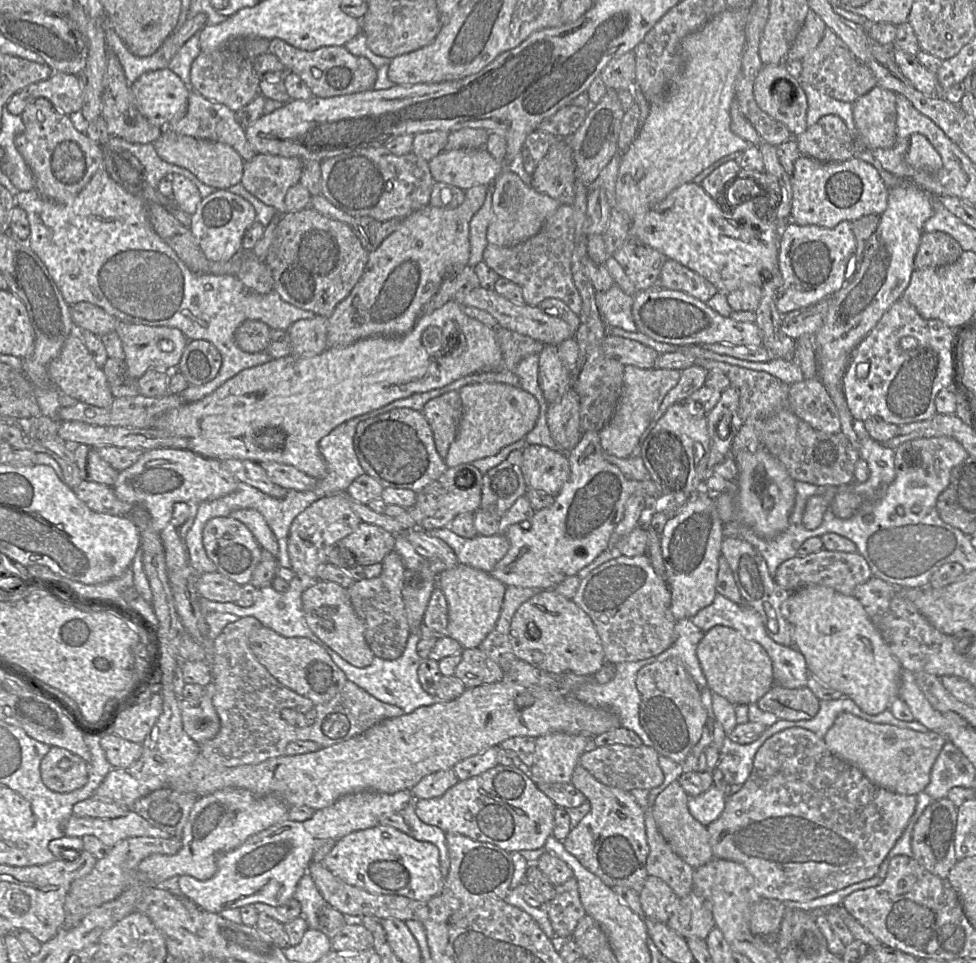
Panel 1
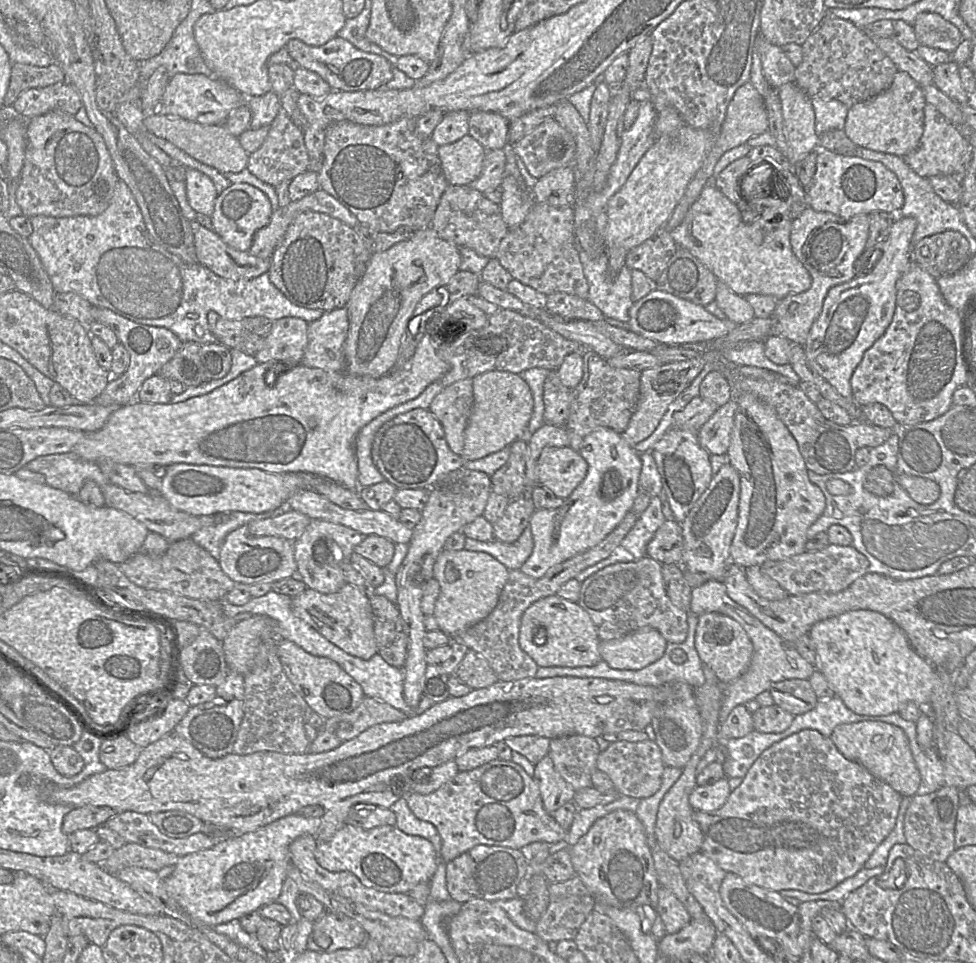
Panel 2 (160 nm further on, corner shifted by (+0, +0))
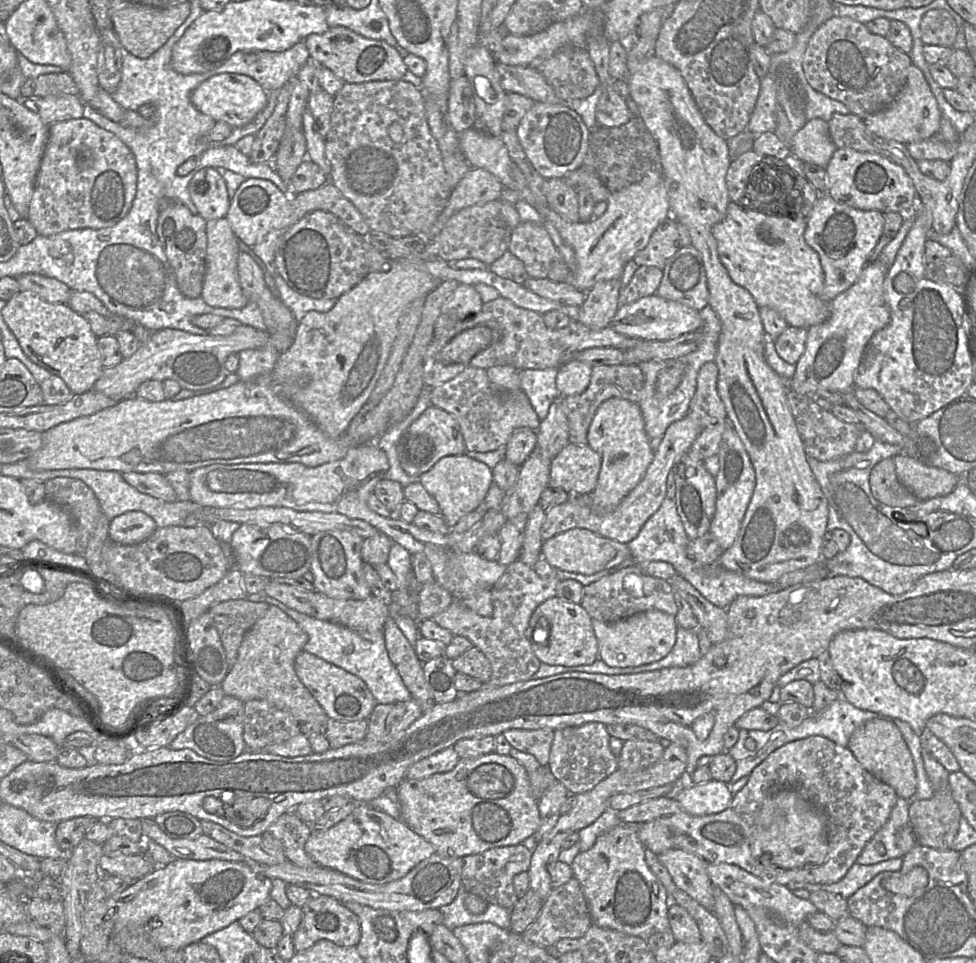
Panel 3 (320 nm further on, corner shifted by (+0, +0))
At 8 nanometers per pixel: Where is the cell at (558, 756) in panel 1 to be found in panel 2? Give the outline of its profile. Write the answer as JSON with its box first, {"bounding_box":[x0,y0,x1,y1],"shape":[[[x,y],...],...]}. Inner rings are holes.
{"bounding_box":[533,754,576,815],"shape":[[[548,754],[535,765],[533,779],[549,814],[553,815],[565,803],[573,801],[576,791],[558,774]]]}

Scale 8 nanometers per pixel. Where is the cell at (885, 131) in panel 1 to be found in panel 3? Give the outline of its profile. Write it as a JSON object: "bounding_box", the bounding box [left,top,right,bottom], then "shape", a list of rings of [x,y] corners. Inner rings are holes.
{"bounding_box":[863,65,942,145],"shape":[[[911,65],[906,83],[894,100],[883,109],[864,118],[863,122],[875,135],[906,145],[932,137],[939,130],[941,117],[942,112],[923,73]]]}

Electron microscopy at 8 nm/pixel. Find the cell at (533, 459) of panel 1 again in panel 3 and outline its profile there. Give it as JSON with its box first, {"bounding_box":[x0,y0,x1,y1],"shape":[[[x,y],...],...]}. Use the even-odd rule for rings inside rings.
{"bounding_box":[549,444,601,495],"shape":[[[567,444],[550,461],[549,484],[562,488],[572,495],[588,494],[597,484],[601,468],[601,456],[587,445]]]}

